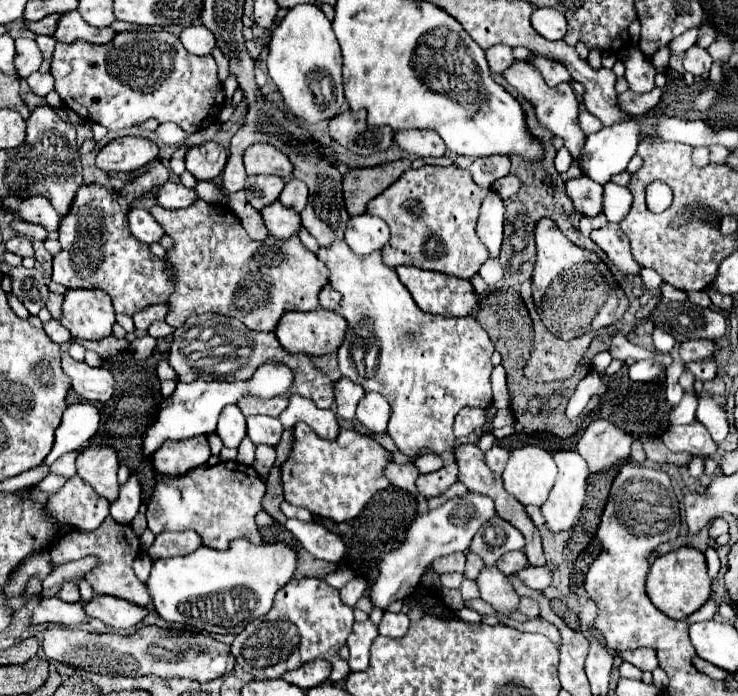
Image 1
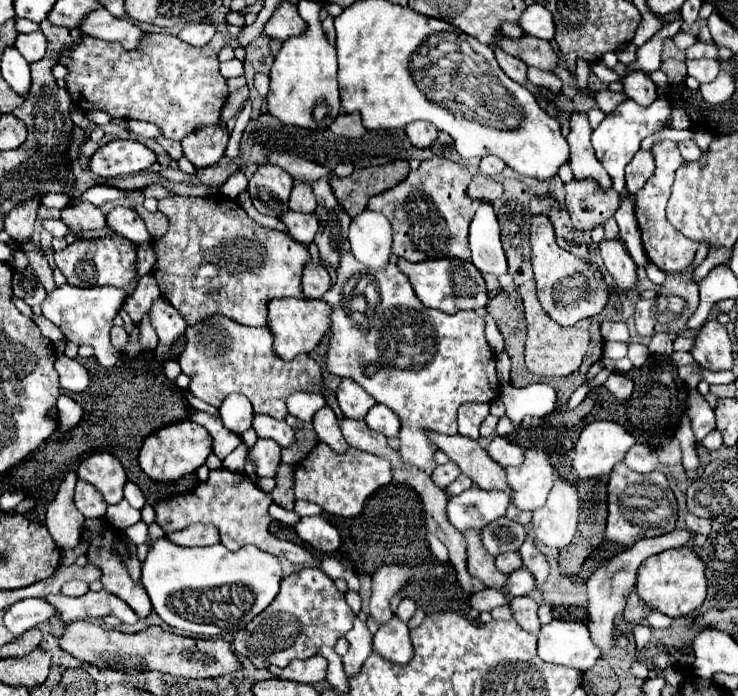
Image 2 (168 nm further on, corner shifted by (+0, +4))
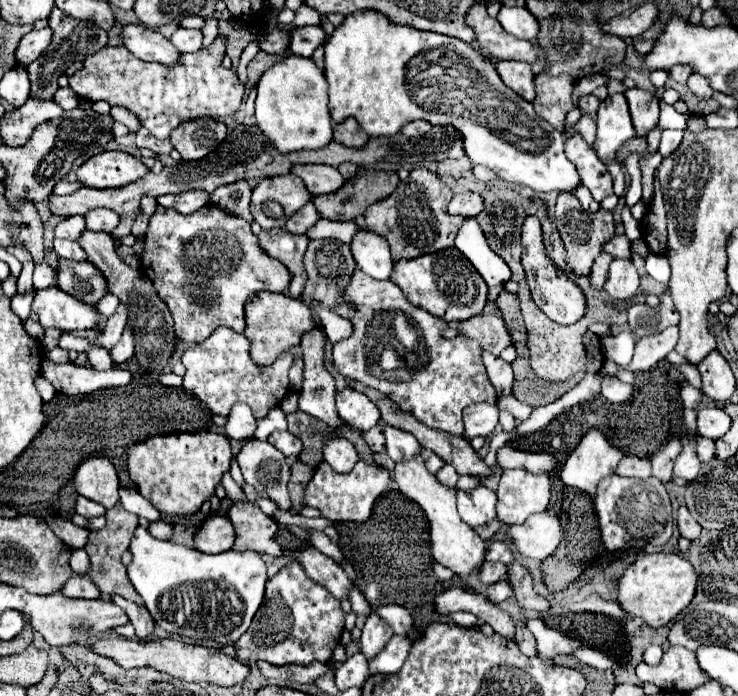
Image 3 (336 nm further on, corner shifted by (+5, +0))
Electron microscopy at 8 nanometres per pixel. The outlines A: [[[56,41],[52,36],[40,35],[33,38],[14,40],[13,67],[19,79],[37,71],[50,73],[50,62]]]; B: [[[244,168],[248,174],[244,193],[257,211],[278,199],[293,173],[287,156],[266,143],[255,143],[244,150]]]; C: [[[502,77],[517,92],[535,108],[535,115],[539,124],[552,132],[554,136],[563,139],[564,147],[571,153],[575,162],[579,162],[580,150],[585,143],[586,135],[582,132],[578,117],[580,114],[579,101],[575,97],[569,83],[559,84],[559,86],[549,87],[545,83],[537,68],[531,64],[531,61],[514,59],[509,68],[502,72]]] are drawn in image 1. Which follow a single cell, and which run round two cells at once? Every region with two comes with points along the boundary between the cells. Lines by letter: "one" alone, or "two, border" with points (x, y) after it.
A: two, border (34, 39), (41, 54), (39, 70)
B: two, border (248, 175), (258, 173), (274, 174), (279, 175), (285, 180)
C: one

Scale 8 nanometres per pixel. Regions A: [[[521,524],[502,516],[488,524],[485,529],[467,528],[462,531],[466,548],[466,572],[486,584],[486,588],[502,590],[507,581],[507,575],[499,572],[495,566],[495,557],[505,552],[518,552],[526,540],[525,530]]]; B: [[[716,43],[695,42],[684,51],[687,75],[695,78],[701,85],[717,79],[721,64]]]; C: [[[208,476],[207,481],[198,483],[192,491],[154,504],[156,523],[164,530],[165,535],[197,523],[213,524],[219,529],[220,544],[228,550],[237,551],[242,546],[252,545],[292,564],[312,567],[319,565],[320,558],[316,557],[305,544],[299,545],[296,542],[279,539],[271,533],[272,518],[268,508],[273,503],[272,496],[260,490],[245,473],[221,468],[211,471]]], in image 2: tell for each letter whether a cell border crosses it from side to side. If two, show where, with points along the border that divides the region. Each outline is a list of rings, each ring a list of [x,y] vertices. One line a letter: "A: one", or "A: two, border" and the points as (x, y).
A: two, border (482, 529), (481, 544), (494, 557)
B: two, border (717, 59), (696, 58), (685, 60)
C: one

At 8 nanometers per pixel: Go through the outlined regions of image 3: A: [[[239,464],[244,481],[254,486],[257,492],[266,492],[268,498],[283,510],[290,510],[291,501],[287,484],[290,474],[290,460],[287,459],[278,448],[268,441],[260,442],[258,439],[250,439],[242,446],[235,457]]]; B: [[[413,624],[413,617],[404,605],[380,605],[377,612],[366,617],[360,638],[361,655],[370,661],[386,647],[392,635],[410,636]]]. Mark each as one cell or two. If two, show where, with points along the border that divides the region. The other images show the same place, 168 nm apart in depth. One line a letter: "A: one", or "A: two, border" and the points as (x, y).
A: one
B: two, border (377, 610), (378, 614), (394, 633)

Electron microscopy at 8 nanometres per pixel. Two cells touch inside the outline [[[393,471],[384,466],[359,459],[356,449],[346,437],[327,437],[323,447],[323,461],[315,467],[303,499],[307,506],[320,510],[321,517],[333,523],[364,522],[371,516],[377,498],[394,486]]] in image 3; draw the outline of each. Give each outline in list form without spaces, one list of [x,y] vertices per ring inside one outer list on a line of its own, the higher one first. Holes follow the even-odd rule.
[[[335,435],[325,440],[323,461],[328,462],[335,472],[341,474],[351,472],[358,459],[359,455],[354,445],[346,437]]]
[[[358,459],[351,472],[341,474],[335,472],[328,462],[322,461],[315,467],[313,476],[304,490],[304,503],[320,510],[321,517],[328,518],[333,523],[362,523],[371,516],[377,498],[394,486],[392,474],[393,471],[384,466],[369,464],[361,459]]]

